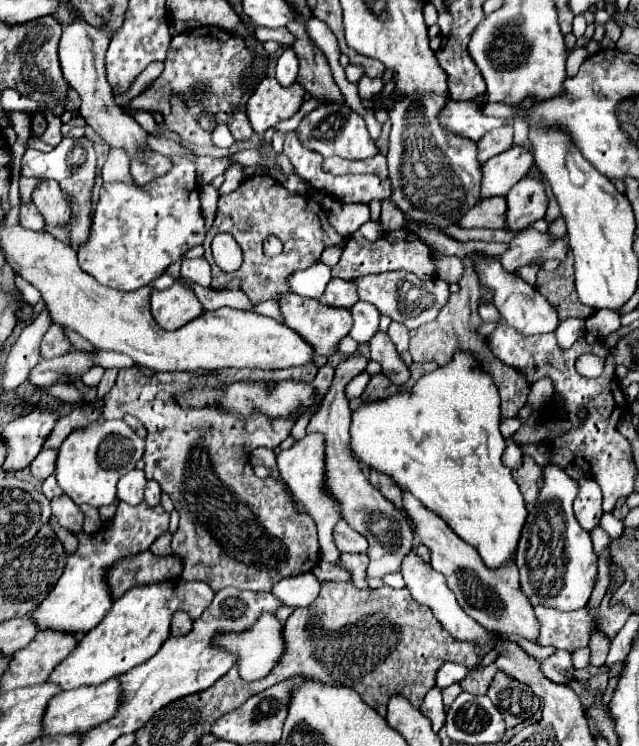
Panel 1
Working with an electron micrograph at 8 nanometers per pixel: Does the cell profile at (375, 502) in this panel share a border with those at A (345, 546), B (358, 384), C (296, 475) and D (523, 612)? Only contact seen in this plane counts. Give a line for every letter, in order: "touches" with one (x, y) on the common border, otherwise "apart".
A: touches (357, 532)
B: touches (349, 383)
C: touches (322, 472)
D: touches (413, 534)

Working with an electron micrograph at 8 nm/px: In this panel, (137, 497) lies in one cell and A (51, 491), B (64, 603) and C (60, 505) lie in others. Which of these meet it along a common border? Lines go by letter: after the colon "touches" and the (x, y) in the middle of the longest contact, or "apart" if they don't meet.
A: apart
B: touches (131, 504)
C: apart

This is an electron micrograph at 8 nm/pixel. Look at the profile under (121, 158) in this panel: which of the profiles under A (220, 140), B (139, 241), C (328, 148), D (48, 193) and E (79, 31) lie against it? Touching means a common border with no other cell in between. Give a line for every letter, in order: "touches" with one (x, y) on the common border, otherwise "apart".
A: apart
B: touches (118, 181)
C: apart
D: apart
E: touches (122, 148)

